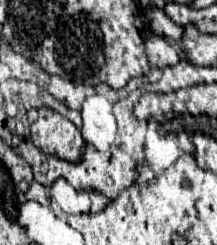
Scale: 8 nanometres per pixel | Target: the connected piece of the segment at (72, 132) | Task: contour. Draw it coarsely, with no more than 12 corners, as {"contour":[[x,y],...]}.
{"contour":[[51,108],[31,124],[33,144],[49,156],[81,162],[75,124]]}

